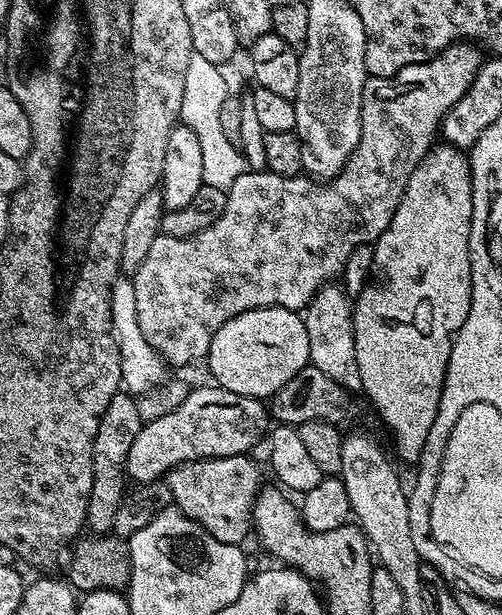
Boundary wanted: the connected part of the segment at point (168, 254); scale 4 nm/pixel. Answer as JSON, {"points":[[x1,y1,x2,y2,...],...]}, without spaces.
{"points":[[461,39,447,45,428,61,410,67,402,67,402,71,389,77,369,77,362,91,362,131,358,139,358,147,348,157,348,162,344,164,340,174,333,177,331,181,321,183,307,175,283,177,267,171,247,171,239,175,233,185,227,189,226,211,222,211,222,215,218,215,218,219,214,219,214,223,210,223,210,227,206,227,206,231,198,231,198,235,190,235,186,239,174,239,163,235,156,237,154,243,150,243,150,252,146,254,146,259,142,259,142,267,138,267,138,271,132,277,134,303,138,303,138,327,142,327,142,331,146,335,146,343,150,343,150,347,154,347,154,351,158,351,169,366,192,365,195,361,203,362,207,358,210,343,214,339,214,335,218,335,218,327,222,327,230,319,234,319,246,311,268,309,271,305,277,305,283,309,304,310,312,296,322,286,343,274,346,259,350,259,350,255,359,245,372,245,382,235,382,231,386,231,386,227,390,227,390,219,394,219,394,211,402,199,410,175,416,170,416,164,420,162,421,157,429,152,430,146,433,144,432,136,435,133,437,136,444,116,450,111,450,107,454,107,454,103,458,103,458,99,462,99,462,95,466,95,474,75,479,71,482,64,482,56,480,57,479,52,481,53,481,50,475,44]]}

